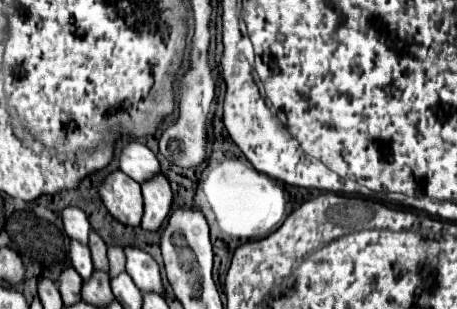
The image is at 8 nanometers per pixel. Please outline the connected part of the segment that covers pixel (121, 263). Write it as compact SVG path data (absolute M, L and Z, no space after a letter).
M109 247L109 265L109 275L119 275L121 271L125 271L125 253L121 247Z

